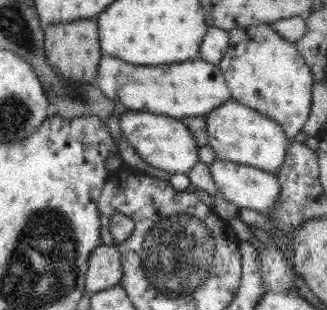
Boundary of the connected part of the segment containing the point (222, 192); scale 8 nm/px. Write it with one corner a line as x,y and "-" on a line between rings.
215,158
209,164
209,171
217,184
218,195
229,202
255,212
271,211
281,197
281,186
275,174
266,170
259,170
252,166
241,166
232,161

